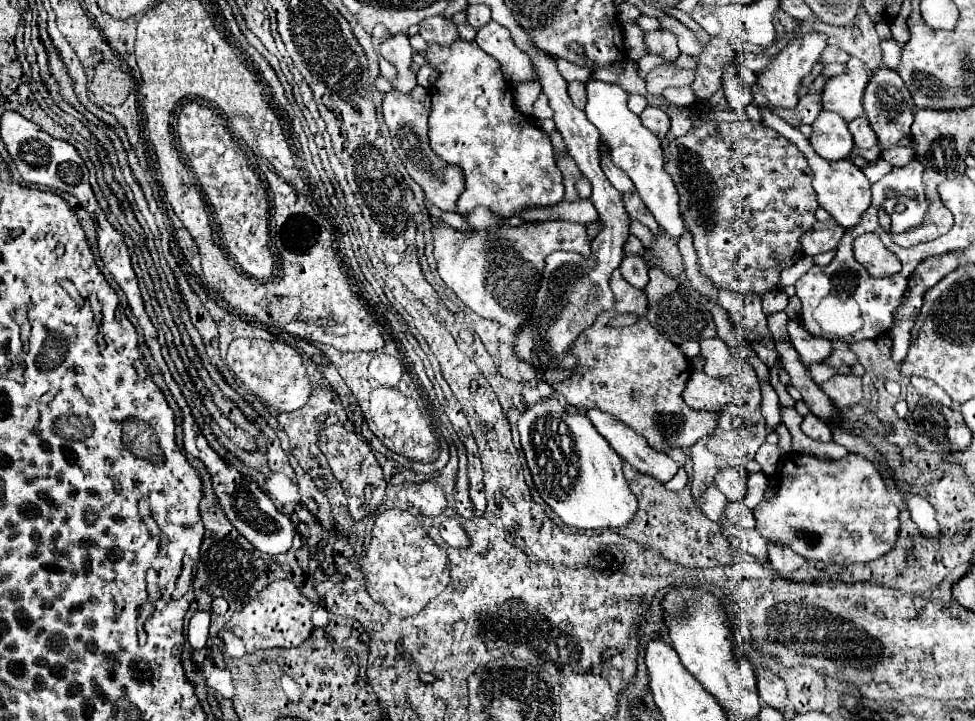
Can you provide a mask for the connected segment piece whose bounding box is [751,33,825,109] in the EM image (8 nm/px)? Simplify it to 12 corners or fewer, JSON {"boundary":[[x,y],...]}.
{"boundary":[[825,35],[793,39],[751,87],[757,107],[797,107]]}

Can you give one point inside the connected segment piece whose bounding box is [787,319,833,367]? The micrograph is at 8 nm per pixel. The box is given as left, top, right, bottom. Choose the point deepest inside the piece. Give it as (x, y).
(812, 350)

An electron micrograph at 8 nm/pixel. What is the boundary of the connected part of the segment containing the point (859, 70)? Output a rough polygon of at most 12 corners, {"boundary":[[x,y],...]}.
{"boundary":[[851,57],[823,89],[823,109],[845,121],[864,116],[871,72]]}

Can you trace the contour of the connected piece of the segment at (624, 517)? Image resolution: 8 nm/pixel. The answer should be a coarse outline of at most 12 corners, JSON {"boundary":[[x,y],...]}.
{"boundary":[[541,399],[517,429],[535,489],[581,531],[629,525],[623,461]]}

